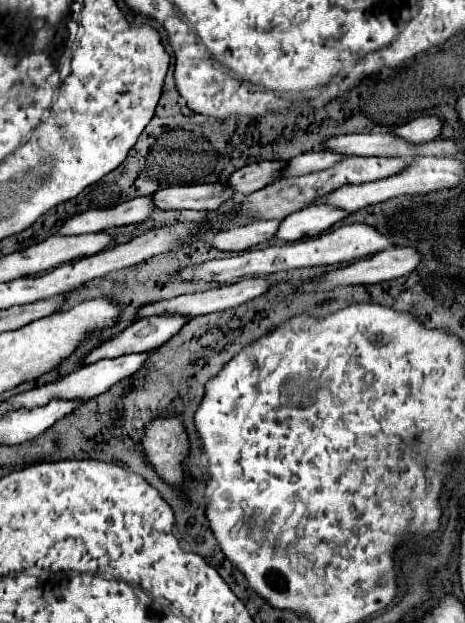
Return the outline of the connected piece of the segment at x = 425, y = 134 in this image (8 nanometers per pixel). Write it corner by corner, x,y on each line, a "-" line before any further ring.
419,116
399,128
393,134
401,134
401,138
409,138
411,142
429,142
441,134
445,120
439,116

